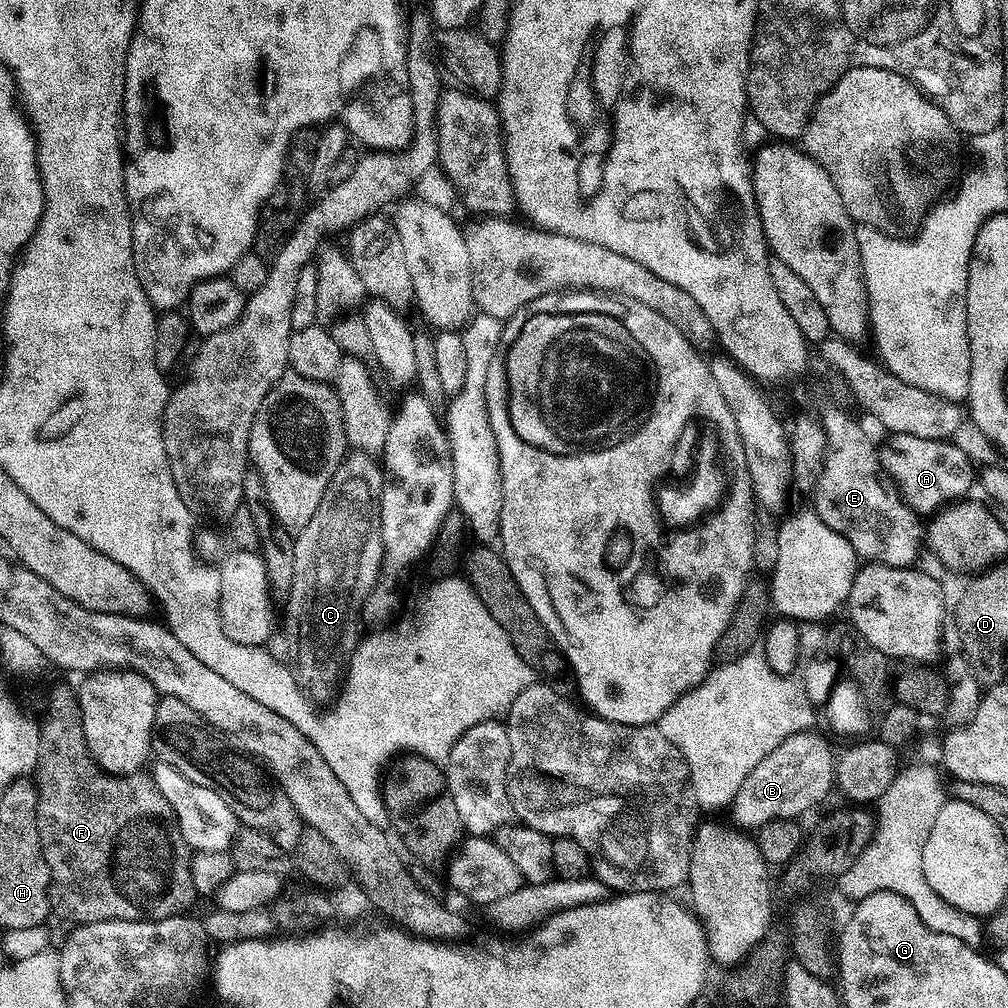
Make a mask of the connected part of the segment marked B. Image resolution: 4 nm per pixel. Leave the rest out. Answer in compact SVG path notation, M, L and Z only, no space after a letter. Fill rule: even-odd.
M807 731L791 735L754 766L730 805L731 823L737 829L752 832L772 820L798 818L820 803L833 789L834 754L827 742L814 733Z

